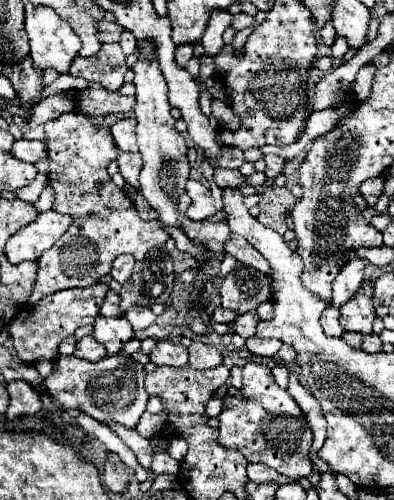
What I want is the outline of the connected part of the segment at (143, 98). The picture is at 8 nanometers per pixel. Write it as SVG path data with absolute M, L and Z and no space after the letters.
M146 40L142 46L138 47L138 51L140 57L132 65L132 69L134 69L134 85L136 85L136 105L134 105L134 117L138 121L136 135L138 135L140 155L144 161L144 167L140 171L140 193L158 213L158 221L162 225L178 227L180 213L186 213L190 205L190 197L186 195L186 189L182 183L190 175L190 167L186 161L188 147L182 133L178 133L174 127L176 119L170 115L168 87L158 67L154 43Z

